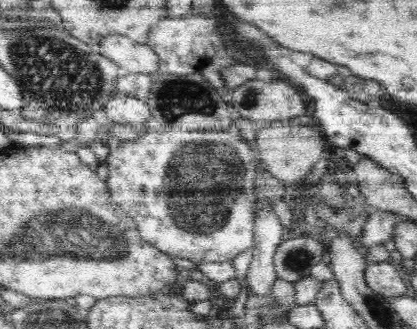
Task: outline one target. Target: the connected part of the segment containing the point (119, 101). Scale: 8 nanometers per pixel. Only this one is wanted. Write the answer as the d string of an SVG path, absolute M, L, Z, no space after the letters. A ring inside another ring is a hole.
M120 92L105 103L104 111L113 124L129 127L144 127L152 118L147 102Z

